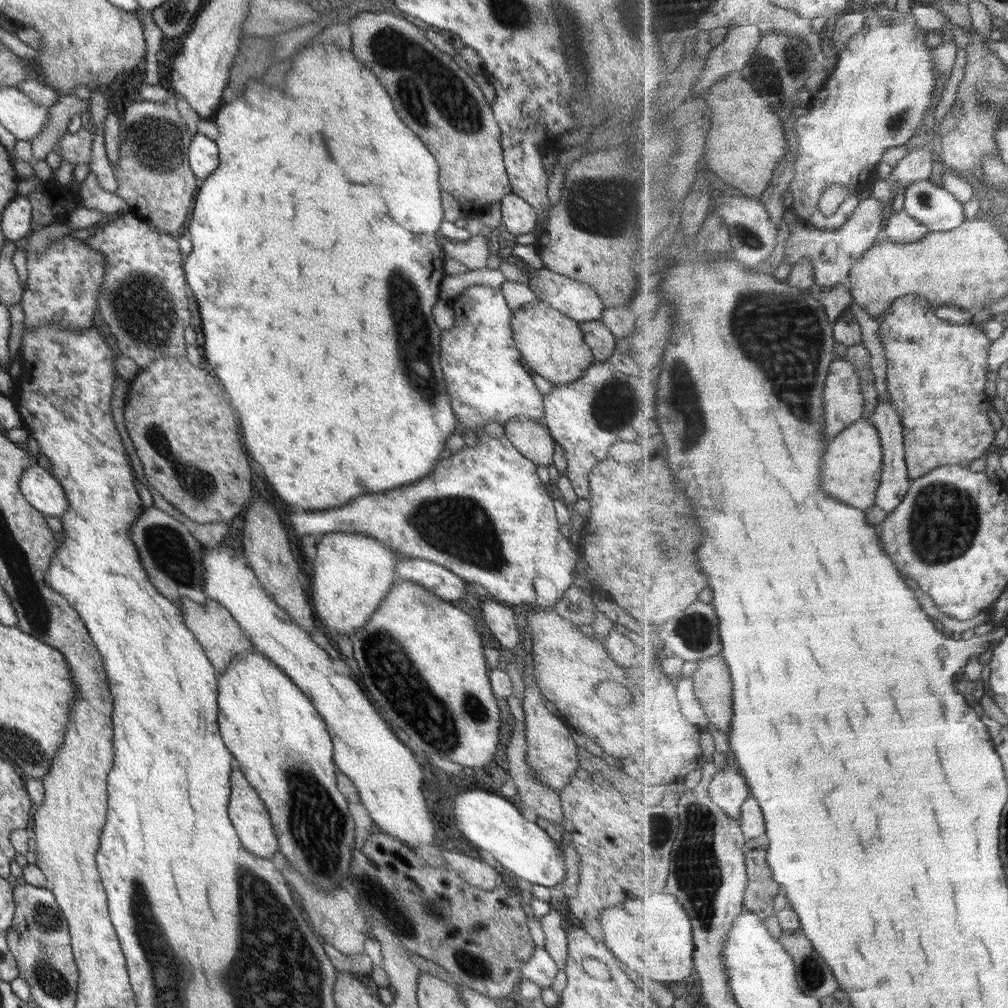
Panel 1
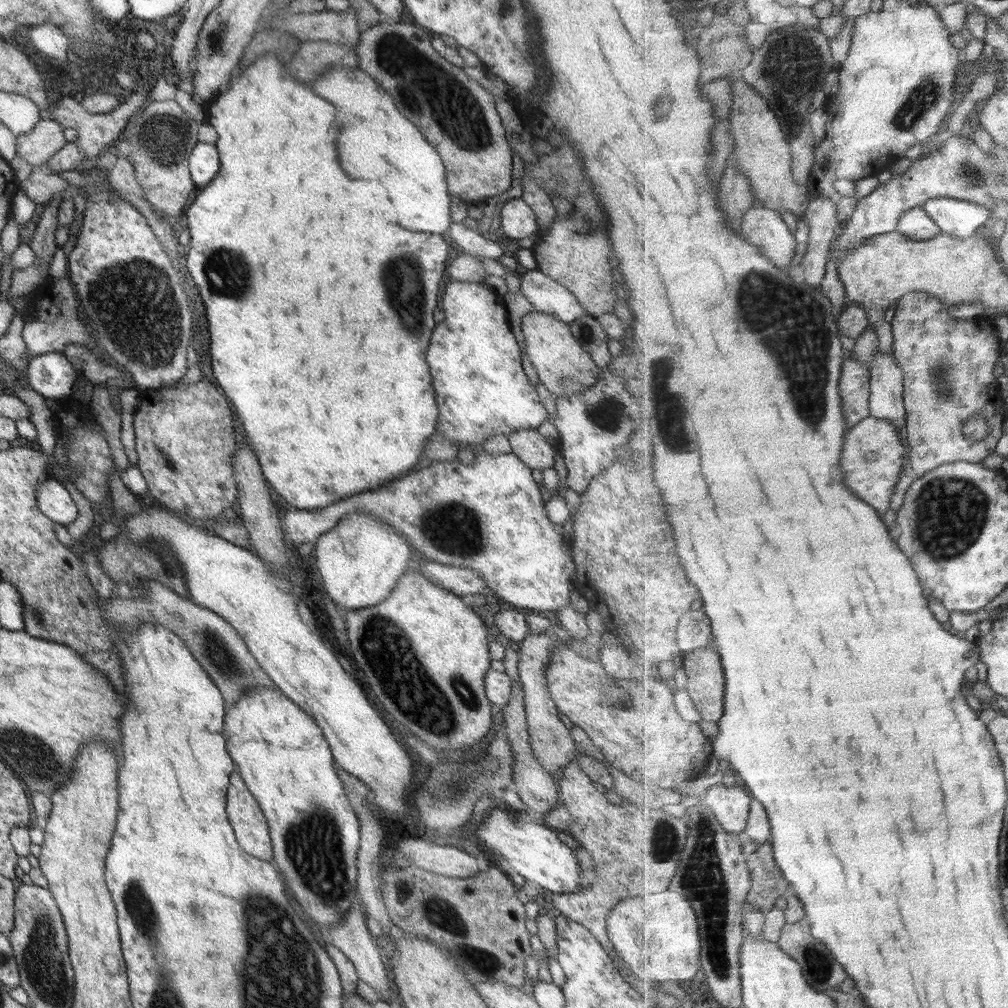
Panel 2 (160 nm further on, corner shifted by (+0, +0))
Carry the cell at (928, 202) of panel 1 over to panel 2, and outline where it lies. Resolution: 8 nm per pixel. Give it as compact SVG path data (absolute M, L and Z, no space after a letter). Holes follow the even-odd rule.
M940 196L928 200L923 208L939 225L941 232L957 238L975 236L983 224L990 224L990 209L971 201Z

